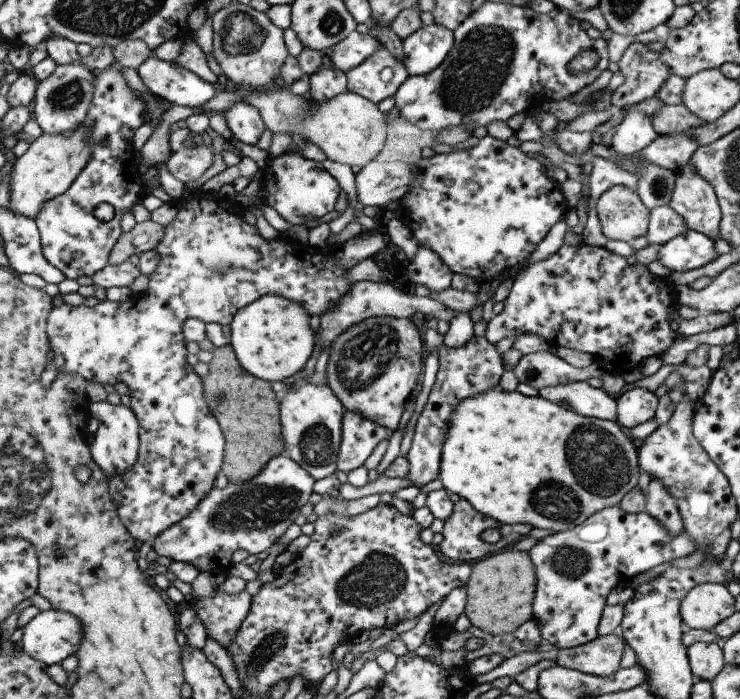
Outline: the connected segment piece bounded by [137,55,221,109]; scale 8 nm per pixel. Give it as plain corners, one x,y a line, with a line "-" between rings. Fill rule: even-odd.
154,55
137,71
151,92
170,100
172,105
200,109
200,106
216,98
221,89
219,85
206,82
180,63
160,60

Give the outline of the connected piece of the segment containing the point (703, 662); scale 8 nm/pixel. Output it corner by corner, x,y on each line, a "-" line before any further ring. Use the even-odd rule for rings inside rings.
695,642
687,648
691,671
700,680
711,681
724,668
723,648
716,643

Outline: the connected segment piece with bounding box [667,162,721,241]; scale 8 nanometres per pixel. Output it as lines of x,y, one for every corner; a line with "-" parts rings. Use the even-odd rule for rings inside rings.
690,162
677,169
673,194
667,205
684,218
688,229
714,241
719,237
721,210
715,190
708,180
696,174

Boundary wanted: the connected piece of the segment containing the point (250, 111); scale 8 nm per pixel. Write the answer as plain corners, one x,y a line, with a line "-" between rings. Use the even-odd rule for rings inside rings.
240,102
224,114
230,122
235,138
252,146
256,146
262,140
264,132
269,128
262,112
248,102

